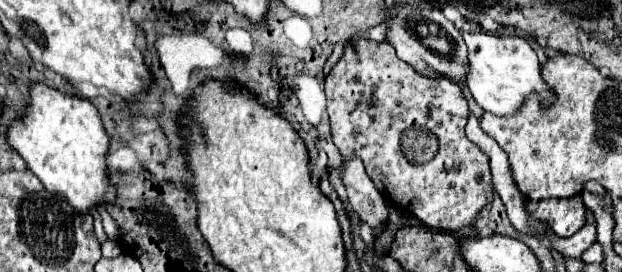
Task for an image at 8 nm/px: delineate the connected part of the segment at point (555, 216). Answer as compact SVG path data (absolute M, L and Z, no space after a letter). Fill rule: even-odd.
M581 197L573 199L545 199L539 203L525 203L525 209L547 223L559 237L571 237L585 223L585 205Z

